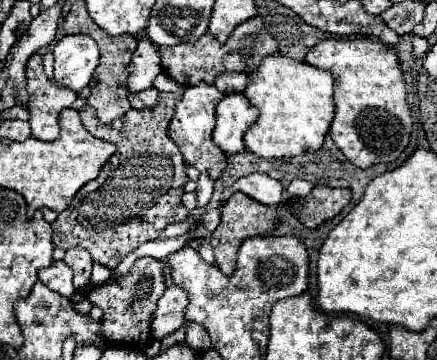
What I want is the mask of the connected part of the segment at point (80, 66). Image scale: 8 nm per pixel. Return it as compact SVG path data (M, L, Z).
M87 34L63 36L55 48L55 72L53 78L59 86L67 86L73 92L83 90L99 64L97 42Z

